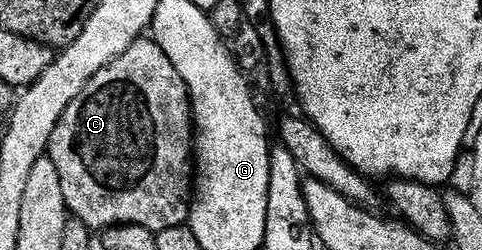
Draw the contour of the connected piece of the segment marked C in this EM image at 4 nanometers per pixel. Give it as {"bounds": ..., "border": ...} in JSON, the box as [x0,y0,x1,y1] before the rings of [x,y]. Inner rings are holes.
{"bounds":[47,37,194,231],"border":[[[142,37],[122,57],[118,57],[62,113],[58,125],[48,142],[47,158],[54,161],[58,168],[58,177],[62,177],[62,197],[66,197],[66,205],[73,220],[80,220],[85,226],[93,229],[107,229],[109,227],[121,227],[122,225],[142,225],[142,229],[151,231],[165,231],[175,227],[183,227],[189,222],[192,213],[192,200],[194,198],[194,128],[192,126],[192,102],[188,99],[186,81],[178,77],[178,69],[170,65],[170,57],[162,53],[156,40],[151,37]]]}

